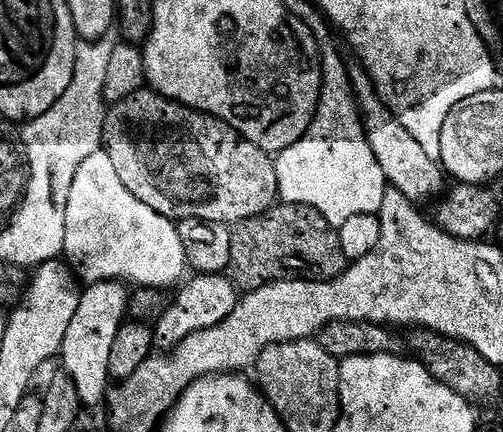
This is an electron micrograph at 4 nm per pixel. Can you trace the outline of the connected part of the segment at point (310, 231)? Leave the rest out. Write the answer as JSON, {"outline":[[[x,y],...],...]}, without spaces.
{"outline":[[[306,203],[277,204],[265,214],[235,223],[232,266],[252,284],[283,280],[289,276],[336,278],[350,265],[340,247],[340,231],[318,207]]]}

